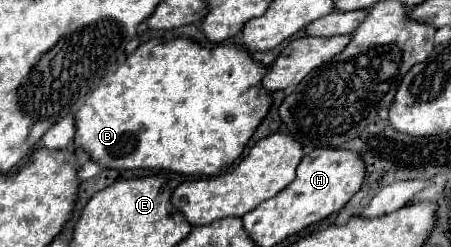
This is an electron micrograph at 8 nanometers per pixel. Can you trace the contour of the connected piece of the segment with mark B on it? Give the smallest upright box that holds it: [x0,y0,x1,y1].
[73,37,271,177]

